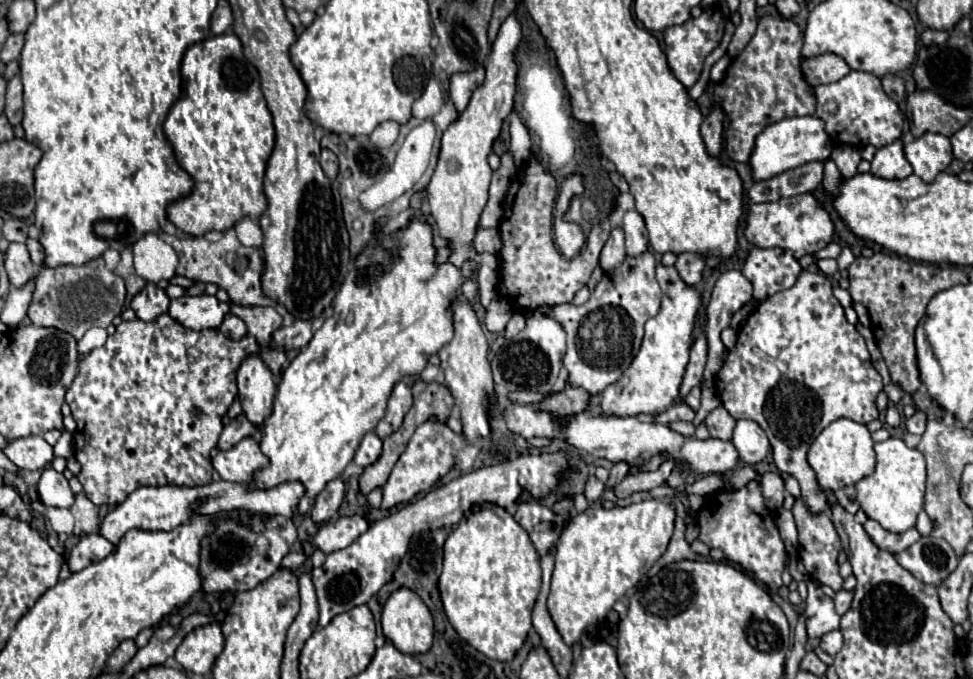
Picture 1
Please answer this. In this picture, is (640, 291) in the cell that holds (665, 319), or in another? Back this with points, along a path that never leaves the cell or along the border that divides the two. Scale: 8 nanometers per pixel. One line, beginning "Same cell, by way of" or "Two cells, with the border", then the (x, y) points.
Two cells, with the border (616, 382), (639, 352), (645, 334), (645, 323), (660, 310), (662, 291), (655, 273), (659, 261)

